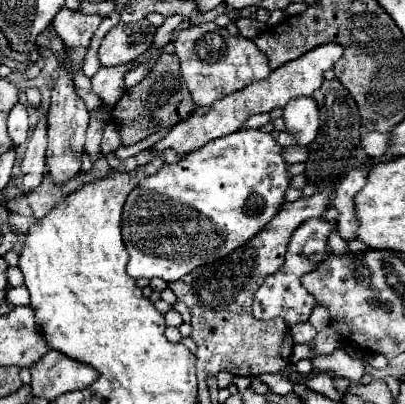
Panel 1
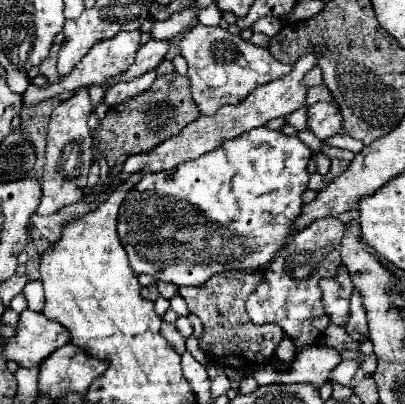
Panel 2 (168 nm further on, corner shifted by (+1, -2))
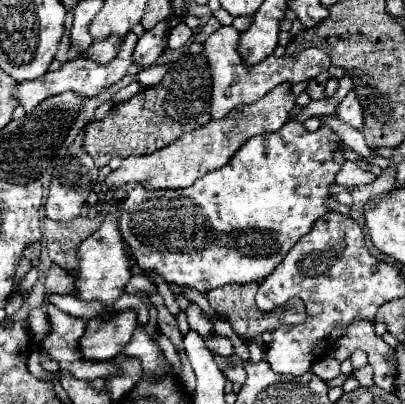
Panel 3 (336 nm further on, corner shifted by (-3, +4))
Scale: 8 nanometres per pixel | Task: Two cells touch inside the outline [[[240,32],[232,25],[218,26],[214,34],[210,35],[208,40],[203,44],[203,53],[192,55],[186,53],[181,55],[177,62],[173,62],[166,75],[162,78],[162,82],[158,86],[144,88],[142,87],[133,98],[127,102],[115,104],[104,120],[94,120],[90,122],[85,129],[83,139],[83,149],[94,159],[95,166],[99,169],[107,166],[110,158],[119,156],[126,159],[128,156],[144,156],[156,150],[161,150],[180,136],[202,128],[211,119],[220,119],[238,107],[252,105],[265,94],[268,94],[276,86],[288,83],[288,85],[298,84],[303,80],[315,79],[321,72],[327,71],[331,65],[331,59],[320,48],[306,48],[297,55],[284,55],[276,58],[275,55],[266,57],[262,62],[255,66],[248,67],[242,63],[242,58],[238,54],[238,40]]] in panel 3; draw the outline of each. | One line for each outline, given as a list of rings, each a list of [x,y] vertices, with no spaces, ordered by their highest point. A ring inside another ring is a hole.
[[[221,25],[203,44],[203,55],[208,60],[213,78],[212,119],[224,118],[238,107],[254,104],[280,84],[294,85],[303,80],[315,79],[318,74],[327,71],[331,65],[331,59],[324,51],[310,47],[297,52],[297,55],[284,55],[281,58],[270,55],[259,64],[248,67],[242,63],[242,58],[238,54],[239,38],[239,30],[233,28],[232,25]]]
[[[186,53],[181,56],[182,58],[179,58],[177,62],[173,62],[158,86],[142,87],[127,102],[115,104],[104,120],[99,122],[94,120],[86,126],[82,146],[84,151],[94,159],[94,164],[98,169],[107,166],[110,158],[114,156],[126,159],[128,156],[144,156],[156,152],[156,150],[161,150],[175,140],[180,139],[180,136],[192,132],[192,130],[197,130],[197,128],[202,128],[212,119],[213,78],[208,60],[203,53],[195,56]]]

